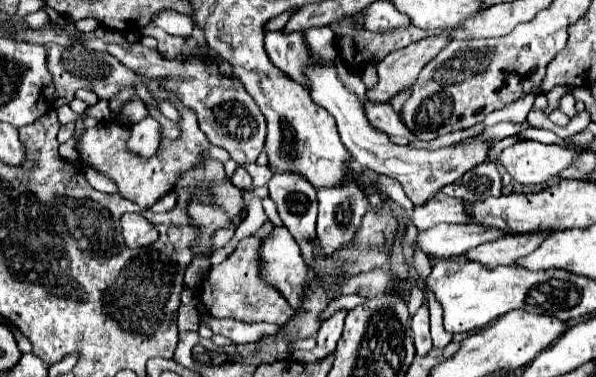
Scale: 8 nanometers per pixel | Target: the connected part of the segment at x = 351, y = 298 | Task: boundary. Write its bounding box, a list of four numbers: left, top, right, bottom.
[319,294,366,323]

